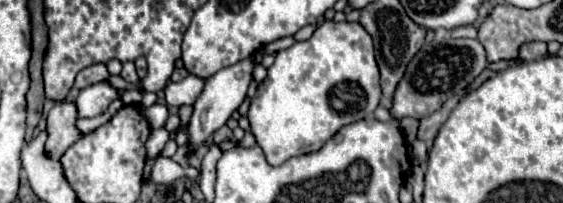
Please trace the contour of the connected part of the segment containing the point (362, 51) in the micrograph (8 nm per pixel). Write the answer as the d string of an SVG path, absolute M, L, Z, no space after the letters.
M326 20L318 26L310 40L296 42L276 54L274 64L268 68L266 80L258 88L258 98L252 98L248 112L250 130L256 136L258 146L264 150L268 164L278 166L292 156L316 152L326 140L330 140L330 136L334 136L334 132L338 132L338 128L362 120L364 110L366 118L370 118L380 104L380 94L382 90L370 34L358 22L350 24Z

